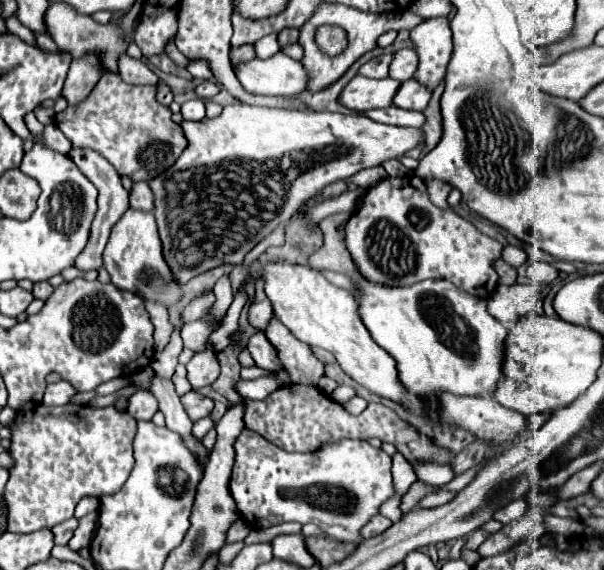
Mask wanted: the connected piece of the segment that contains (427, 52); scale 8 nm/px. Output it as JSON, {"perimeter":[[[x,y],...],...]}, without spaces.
{"perimeter":[[[443,17],[423,21],[411,31],[411,41],[419,57],[419,69],[413,79],[433,91],[441,81],[445,81],[447,65],[453,55],[449,21]]]}

